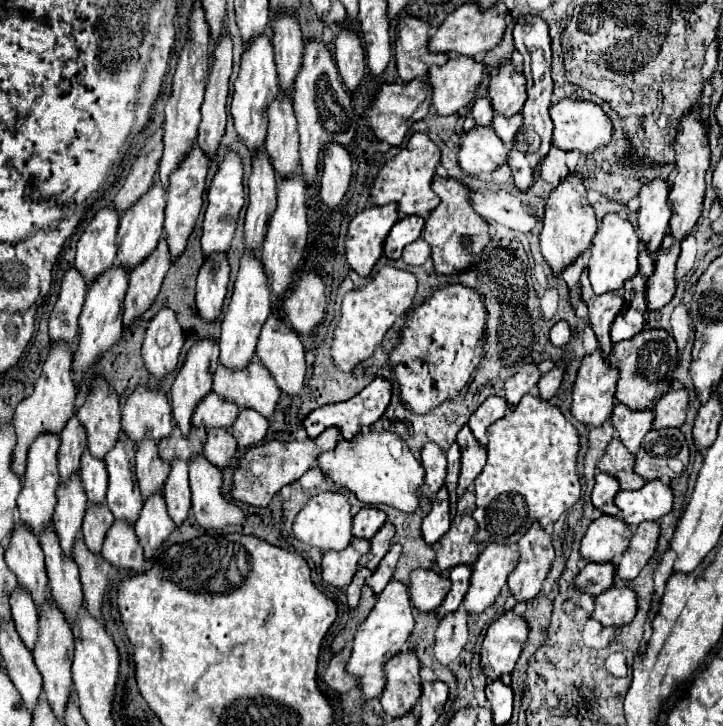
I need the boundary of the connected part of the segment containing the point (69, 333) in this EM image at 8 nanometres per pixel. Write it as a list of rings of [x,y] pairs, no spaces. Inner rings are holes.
[[[68,268],[62,284],[58,302],[50,314],[50,338],[52,340],[68,340],[74,342],[78,334],[78,316],[82,312],[86,282],[76,268]]]

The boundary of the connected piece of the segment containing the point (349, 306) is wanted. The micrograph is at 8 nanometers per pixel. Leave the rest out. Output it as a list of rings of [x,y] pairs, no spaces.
[[[384,266],[374,274],[374,278],[366,286],[356,288],[344,296],[342,314],[336,324],[332,344],[330,344],[332,362],[342,372],[350,372],[358,362],[362,362],[374,354],[374,350],[380,346],[384,334],[396,322],[396,318],[400,318],[412,306],[412,298],[416,294],[416,284],[418,282],[410,272],[398,270],[392,266]]]

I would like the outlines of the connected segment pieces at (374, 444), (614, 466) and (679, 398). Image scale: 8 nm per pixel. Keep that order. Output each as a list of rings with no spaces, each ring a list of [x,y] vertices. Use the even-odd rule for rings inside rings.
[[[362,430],[352,440],[340,440],[332,452],[318,456],[318,468],[364,504],[386,504],[402,512],[414,512],[418,508],[416,492],[424,480],[424,468],[394,432]]]
[[[612,440],[604,452],[604,456],[598,460],[596,468],[604,474],[614,476],[620,482],[620,490],[640,490],[646,480],[640,480],[640,476],[636,476],[632,472],[632,464],[634,464],[634,456],[624,448],[624,444],[620,444],[620,440]]]
[[[670,390],[666,392],[654,408],[654,430],[662,428],[680,428],[686,420],[688,410],[688,392],[686,390]]]

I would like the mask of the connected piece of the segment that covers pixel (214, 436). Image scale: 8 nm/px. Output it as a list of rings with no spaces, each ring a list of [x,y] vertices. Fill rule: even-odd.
[[[210,428],[204,444],[204,456],[212,460],[212,464],[216,464],[218,468],[224,468],[236,456],[236,440],[230,430]]]

